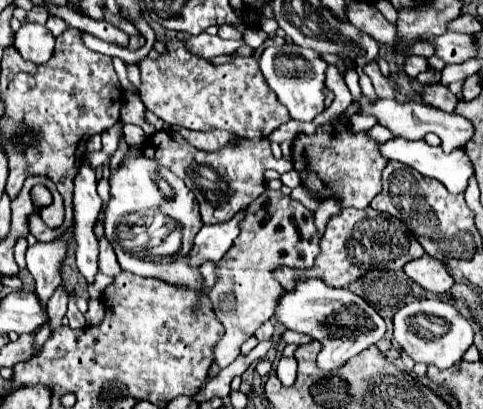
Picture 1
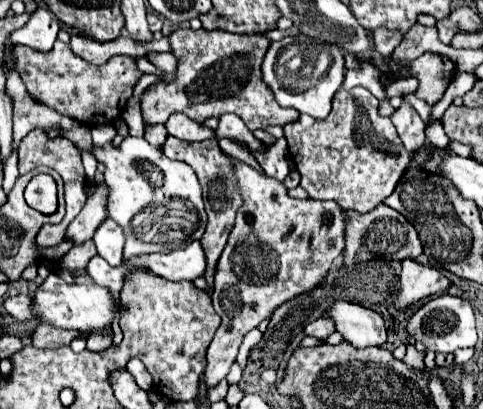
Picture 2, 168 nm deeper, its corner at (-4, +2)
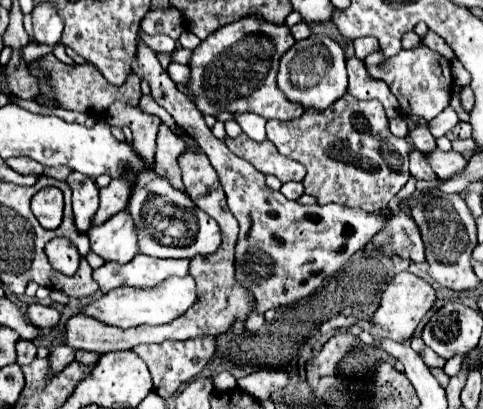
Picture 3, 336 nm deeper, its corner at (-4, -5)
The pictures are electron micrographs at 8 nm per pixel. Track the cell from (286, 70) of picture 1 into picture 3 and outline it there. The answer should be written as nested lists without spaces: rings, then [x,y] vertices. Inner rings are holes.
[[[312,34],[310,38],[296,42],[280,60],[278,86],[288,100],[300,102],[304,108],[328,108],[346,92],[348,86],[344,50],[334,40],[320,34]]]

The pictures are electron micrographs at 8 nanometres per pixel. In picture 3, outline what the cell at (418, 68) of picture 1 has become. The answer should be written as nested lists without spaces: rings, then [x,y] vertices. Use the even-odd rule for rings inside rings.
[[[422,44],[420,48],[400,50],[392,60],[384,62],[384,68],[380,68],[382,60],[384,60],[382,51],[376,50],[364,58],[364,64],[366,64],[368,76],[386,82],[390,92],[398,98],[400,116],[420,116],[424,120],[432,120],[448,106],[454,80],[450,72],[450,62],[444,56],[440,56],[438,52],[432,52]]]

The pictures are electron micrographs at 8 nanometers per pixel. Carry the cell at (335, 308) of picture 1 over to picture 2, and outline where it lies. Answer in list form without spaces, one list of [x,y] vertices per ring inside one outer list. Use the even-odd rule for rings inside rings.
[[[334,301],[326,311],[324,317],[330,319],[336,331],[348,341],[352,347],[380,347],[386,343],[386,325],[382,315],[376,311],[362,307],[358,303],[348,301]]]

